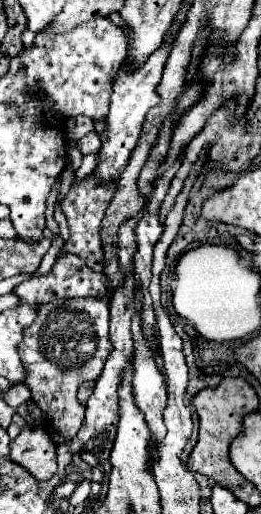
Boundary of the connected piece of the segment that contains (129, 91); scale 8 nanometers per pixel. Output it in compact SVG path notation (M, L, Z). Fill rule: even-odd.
M169 34L165 38L165 44L157 52L153 52L149 56L149 60L141 68L137 68L135 72L125 72L125 64L123 64L121 72L117 74L117 78L113 82L113 94L109 100L109 114L105 116L105 130L101 134L101 148L97 150L97 166L93 170L95 176L99 178L99 184L103 184L103 186L113 182L127 166L129 154L139 140L145 114L149 112L149 108L153 108L153 104L157 104L157 84L161 80L163 66L167 62L173 38L175 36Z

